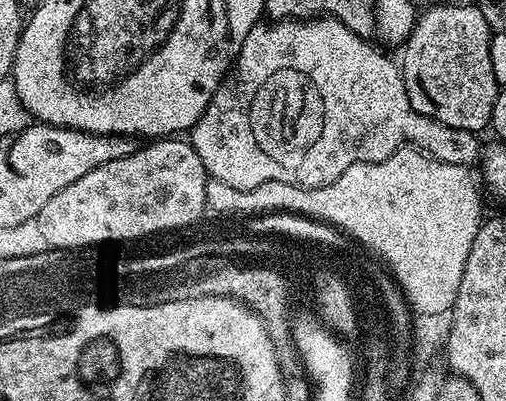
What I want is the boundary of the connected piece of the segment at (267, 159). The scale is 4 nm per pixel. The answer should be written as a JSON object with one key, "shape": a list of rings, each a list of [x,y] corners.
{"shape":[[[319,16],[307,20],[258,22],[251,30],[251,34],[243,38],[243,46],[239,50],[236,62],[229,69],[229,75],[225,77],[219,90],[215,90],[207,110],[191,130],[191,143],[195,154],[199,154],[210,177],[219,182],[227,182],[227,186],[235,186],[239,190],[263,186],[263,182],[287,182],[291,186],[300,188],[322,188],[335,182],[335,178],[339,178],[343,170],[356,164],[374,164],[406,146],[412,146],[439,162],[447,162],[455,166],[476,165],[483,151],[482,142],[477,141],[480,140],[478,133],[471,130],[459,130],[455,126],[443,126],[443,122],[435,122],[419,114],[415,106],[411,106],[411,98],[407,98],[407,86],[401,77],[400,63],[394,57],[392,60],[391,57],[384,56],[380,52],[382,51],[380,47],[372,48],[369,43],[366,37],[355,34],[334,16]]]}

